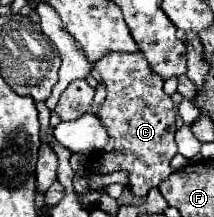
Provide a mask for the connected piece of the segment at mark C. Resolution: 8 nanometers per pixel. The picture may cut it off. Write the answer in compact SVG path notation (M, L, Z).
M112 53L94 63L106 85L106 99L96 117L108 131L108 143L86 165L98 173L128 173L128 189L136 197L144 197L152 187L172 173L170 159L176 155L176 107L162 91L164 81L150 71L142 53Z

